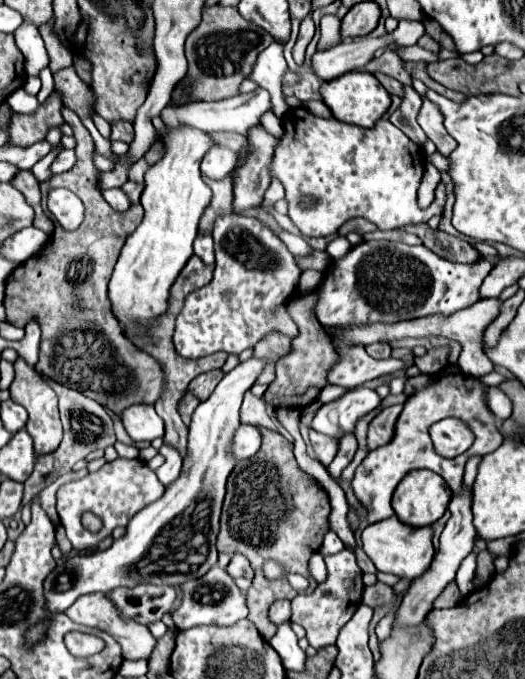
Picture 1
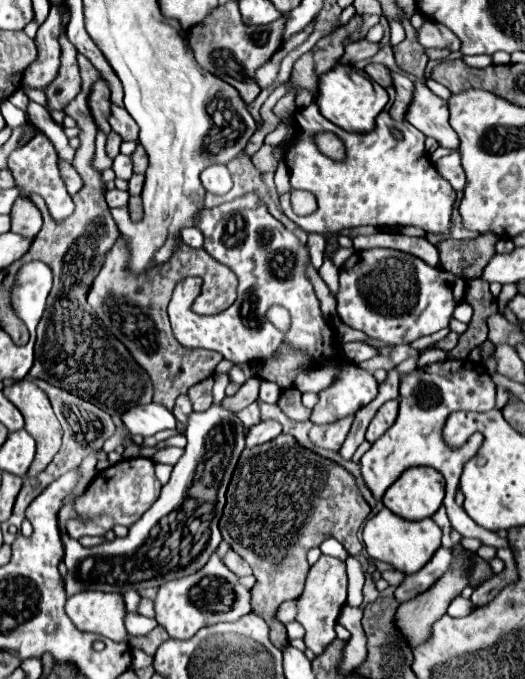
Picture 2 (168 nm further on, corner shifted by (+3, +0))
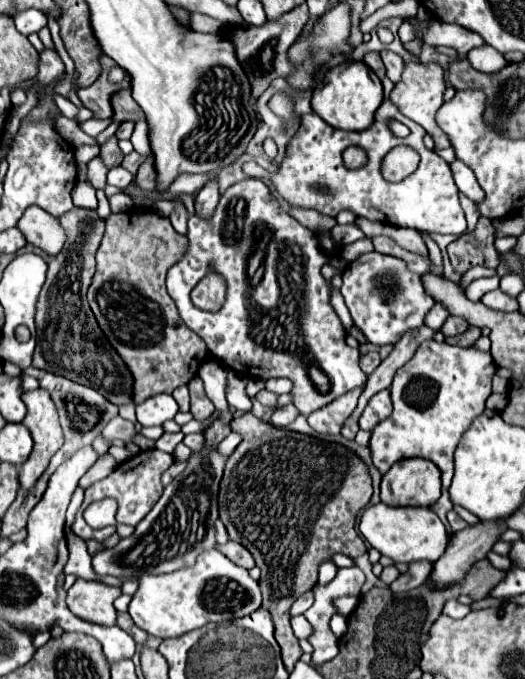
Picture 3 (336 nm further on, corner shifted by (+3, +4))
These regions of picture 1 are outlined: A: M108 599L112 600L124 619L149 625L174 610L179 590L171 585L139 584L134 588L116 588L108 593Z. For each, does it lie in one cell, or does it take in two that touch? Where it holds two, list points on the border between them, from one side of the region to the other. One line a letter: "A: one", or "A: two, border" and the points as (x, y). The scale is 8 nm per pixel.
A: one

